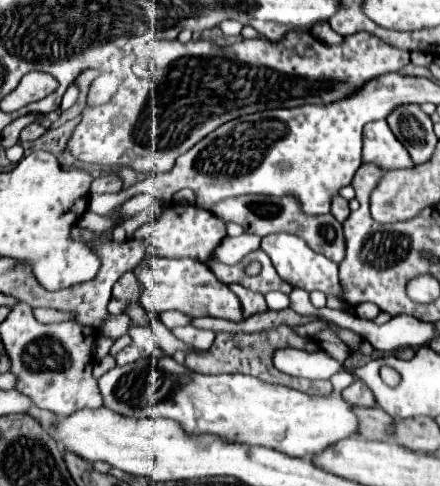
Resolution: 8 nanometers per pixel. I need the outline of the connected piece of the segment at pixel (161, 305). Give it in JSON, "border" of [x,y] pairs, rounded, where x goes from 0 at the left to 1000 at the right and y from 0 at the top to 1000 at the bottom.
{"border":[[[332,529],[323,545],[309,545],[305,566],[323,591],[318,623],[341,644],[364,648],[395,636],[432,652],[505,652],[523,660],[550,660],[550,628],[541,611],[509,582],[500,582],[459,537]]]}

